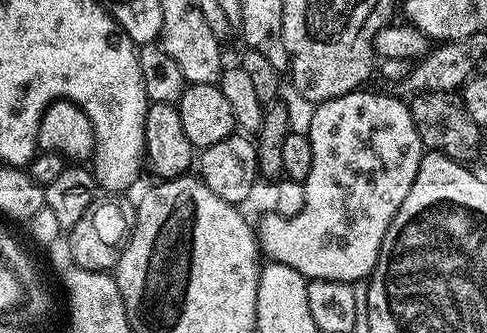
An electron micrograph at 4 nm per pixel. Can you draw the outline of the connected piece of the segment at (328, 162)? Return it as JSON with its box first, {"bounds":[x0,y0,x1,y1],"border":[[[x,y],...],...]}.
{"bounds":[255,89,423,284],"border":[[[358,89],[312,108],[307,134],[313,160],[311,173],[304,182],[307,201],[295,217],[285,219],[279,214],[268,213],[255,223],[260,254],[266,260],[290,266],[307,280],[326,279],[351,284],[359,279],[368,280],[377,264],[383,237],[395,213],[399,213],[403,197],[411,193],[411,185],[415,185],[419,173],[423,146],[410,104],[405,99],[369,90]]]}

